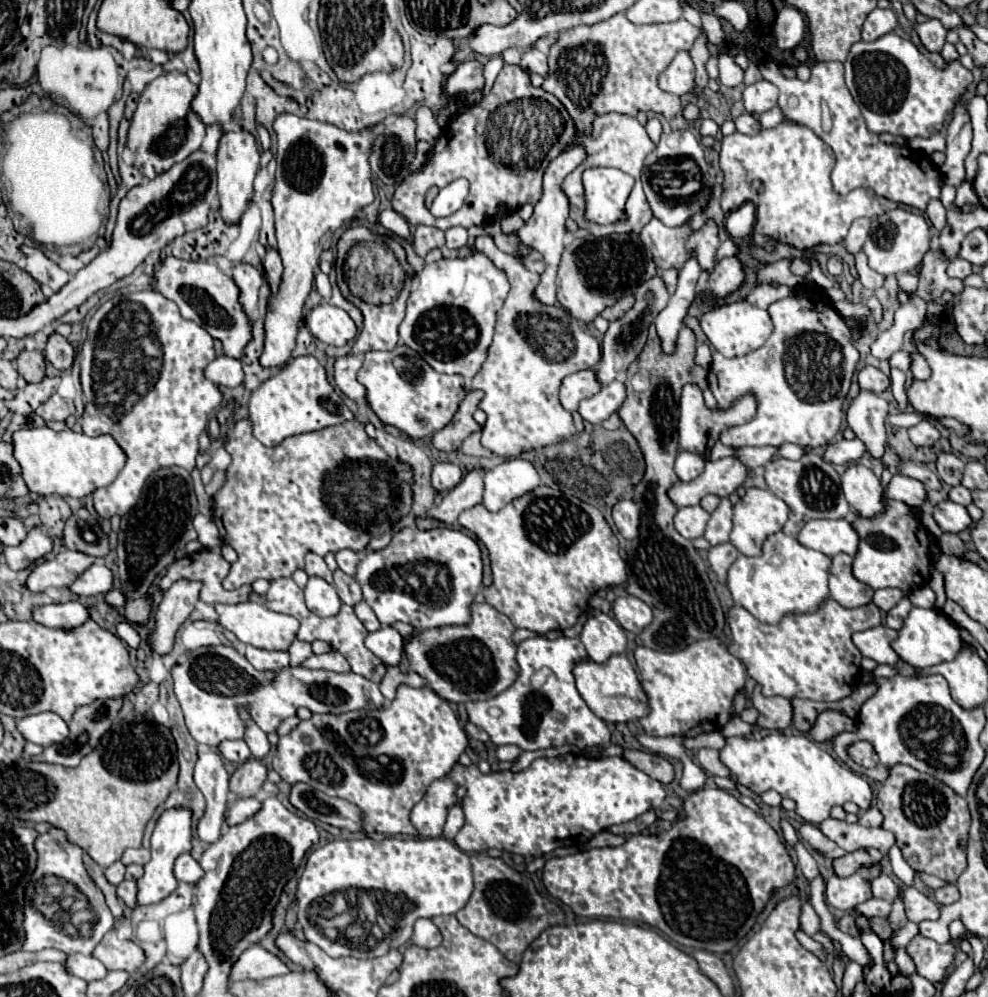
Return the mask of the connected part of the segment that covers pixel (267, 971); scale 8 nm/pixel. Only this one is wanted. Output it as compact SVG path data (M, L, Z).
M257 943L249 947L233 965L231 981L241 981L241 979L261 981L261 979L269 979L285 973L289 973L287 963Z

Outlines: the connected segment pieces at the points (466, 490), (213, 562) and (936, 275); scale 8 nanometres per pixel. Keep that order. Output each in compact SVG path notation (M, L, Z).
M473 469L455 489L451 489L443 497L441 505L427 511L427 517L443 521L447 525L455 525L461 511L475 507L481 501L481 475L483 471Z
M201 549L197 553L191 553L187 557L175 559L169 567L165 577L159 581L159 589L165 593L175 581L189 579L189 581L201 581L201 601L217 605L217 603L243 603L249 599L251 585L243 585L233 591L225 591L221 587L221 579L229 573L229 563L221 557L221 553L215 553L211 549Z
M931 249L923 257L923 269L919 273L919 289L915 295L925 301L941 297L943 291L951 291L959 295L963 291L963 281L951 279L945 273L945 269L947 269L947 261L941 259L941 253L937 249Z

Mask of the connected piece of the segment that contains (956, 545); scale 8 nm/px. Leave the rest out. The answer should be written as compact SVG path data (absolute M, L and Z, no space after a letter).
M943 533L943 535L939 537L939 543L941 543L941 549L943 549L945 555L963 557L963 553L965 553L965 543L959 539L959 535Z

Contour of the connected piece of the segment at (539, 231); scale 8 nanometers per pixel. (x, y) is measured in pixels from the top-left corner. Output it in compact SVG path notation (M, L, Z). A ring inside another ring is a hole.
M571 147L569 151L561 153L555 161L551 161L551 165L545 171L543 177L543 197L539 201L539 205L535 207L531 219L523 225L523 229L517 231L517 237L523 245L539 251L543 255L545 261L545 271L541 273L541 281L535 289L535 299L541 301L543 305L555 305L555 275L557 275L557 267L561 261L561 253L563 253L563 239L565 239L565 219L569 217L569 201L565 199L565 193L561 193L561 181L565 179L565 175L569 175L581 161L585 159L583 147Z

